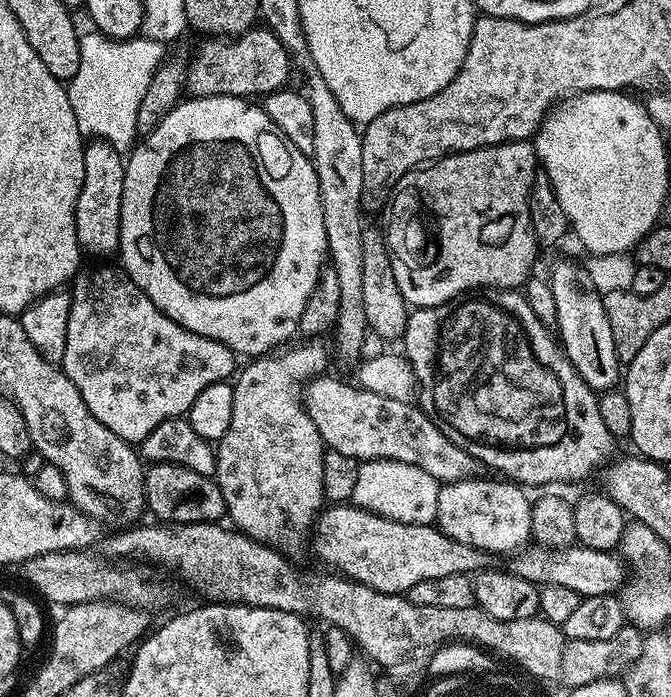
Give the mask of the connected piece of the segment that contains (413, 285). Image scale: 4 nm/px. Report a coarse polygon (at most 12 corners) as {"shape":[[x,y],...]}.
{"shape":[[535,147],[453,152],[414,183],[440,213],[429,268],[392,261],[413,309],[516,290],[538,245]]}

